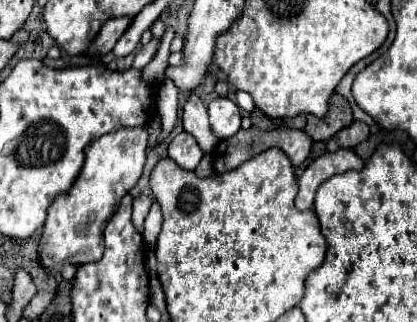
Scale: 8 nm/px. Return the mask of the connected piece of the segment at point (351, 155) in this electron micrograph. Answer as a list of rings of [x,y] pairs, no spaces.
[[[338,149],[334,153],[324,153],[316,161],[308,165],[308,169],[300,177],[300,191],[296,195],[296,207],[300,211],[308,211],[314,207],[314,195],[318,187],[330,179],[332,175],[346,171],[360,171],[364,161],[352,149]]]

